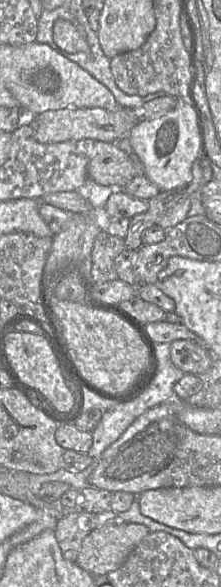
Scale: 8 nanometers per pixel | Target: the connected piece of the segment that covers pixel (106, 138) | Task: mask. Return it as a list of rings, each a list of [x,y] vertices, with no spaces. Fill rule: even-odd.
[[[65,108],[40,113],[29,126],[34,129],[34,139],[41,144],[82,139],[114,143],[122,138],[129,138],[131,130],[137,123],[139,122],[131,109],[118,108],[115,111],[107,111],[102,108]]]

